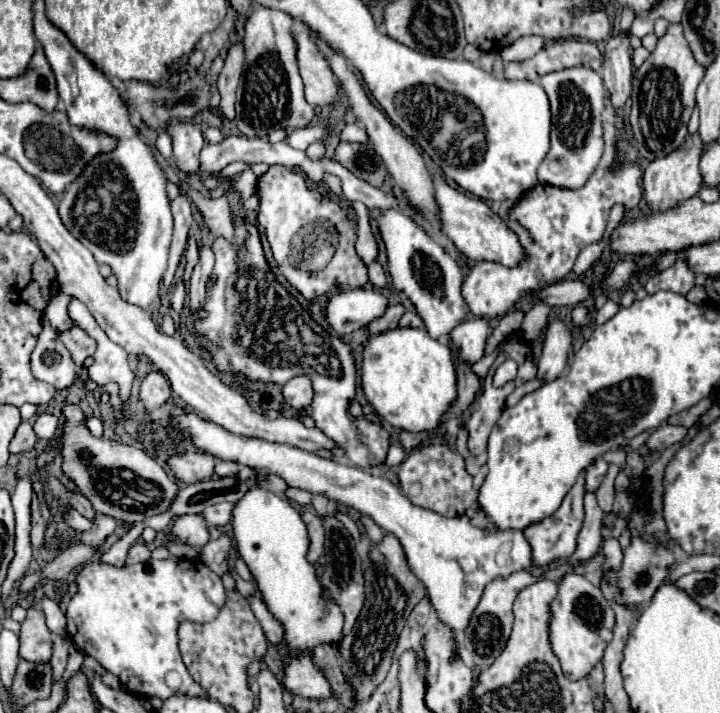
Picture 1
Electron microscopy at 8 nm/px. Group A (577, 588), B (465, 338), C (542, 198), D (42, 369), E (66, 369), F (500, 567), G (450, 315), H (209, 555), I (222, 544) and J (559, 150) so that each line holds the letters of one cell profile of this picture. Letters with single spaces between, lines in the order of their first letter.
A
B
C
D E
F
G
H I
J

